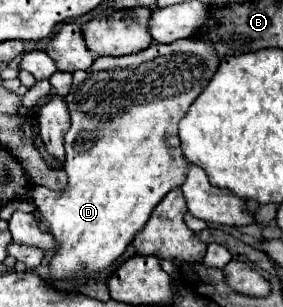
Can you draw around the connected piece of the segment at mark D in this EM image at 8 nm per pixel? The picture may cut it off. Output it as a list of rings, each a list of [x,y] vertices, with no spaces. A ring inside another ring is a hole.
[[[186,38],[186,40],[178,40],[178,42],[172,42],[172,44],[150,44],[146,50],[142,52],[136,52],[136,54],[126,54],[126,56],[98,56],[92,66],[88,70],[76,70],[74,72],[74,80],[72,80],[72,88],[66,96],[66,106],[68,106],[68,114],[70,114],[70,130],[64,138],[64,146],[66,146],[66,162],[64,162],[64,170],[68,174],[68,186],[62,194],[58,192],[50,192],[48,188],[44,186],[34,186],[32,188],[32,200],[36,202],[38,206],[38,212],[42,212],[44,220],[50,224],[52,228],[52,234],[54,238],[58,240],[58,254],[52,258],[52,264],[50,264],[50,274],[52,278],[62,278],[62,280],[74,280],[76,272],[78,270],[84,270],[84,272],[98,272],[98,270],[104,270],[108,268],[124,250],[126,246],[132,242],[134,234],[140,232],[144,228],[144,224],[148,222],[154,206],[172,190],[172,188],[178,188],[184,184],[186,180],[186,174],[188,174],[188,160],[186,156],[182,154],[182,148],[180,148],[180,140],[178,140],[178,122],[184,118],[184,114],[188,112],[190,104],[198,98],[198,94],[208,86],[210,78],[214,76],[216,68],[220,64],[220,58],[212,52],[212,44],[204,44],[204,40],[192,40],[192,38]]]

